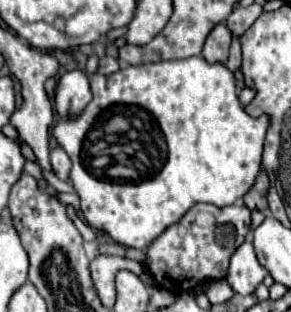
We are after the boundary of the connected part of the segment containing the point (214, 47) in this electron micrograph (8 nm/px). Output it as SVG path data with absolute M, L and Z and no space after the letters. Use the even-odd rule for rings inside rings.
M221 22L217 24L211 34L207 36L205 44L203 44L203 50L201 50L201 56L209 62L209 64L225 64L227 56L229 56L229 46L231 46L231 34L227 30L227 26Z

